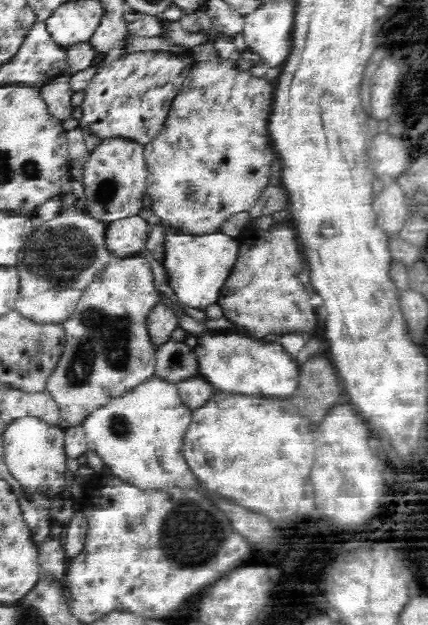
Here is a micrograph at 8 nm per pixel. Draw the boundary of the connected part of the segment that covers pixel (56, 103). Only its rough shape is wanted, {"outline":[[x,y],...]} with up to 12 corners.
{"outline":[[70,74],[40,91],[48,112],[62,122],[72,118]]}

